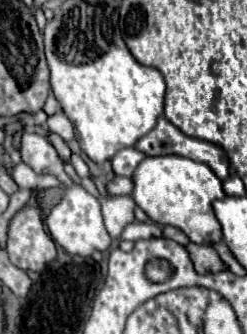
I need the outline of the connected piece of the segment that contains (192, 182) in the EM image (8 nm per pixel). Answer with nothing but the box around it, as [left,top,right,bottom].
[133,155,223,243]

